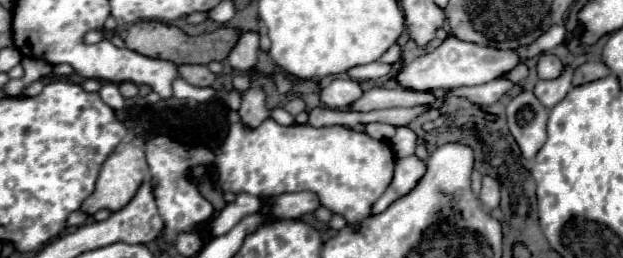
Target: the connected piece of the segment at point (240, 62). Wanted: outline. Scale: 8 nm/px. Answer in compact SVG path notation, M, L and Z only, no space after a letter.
M243 33L231 55L227 57L229 65L239 73L253 73L259 61L259 35Z

